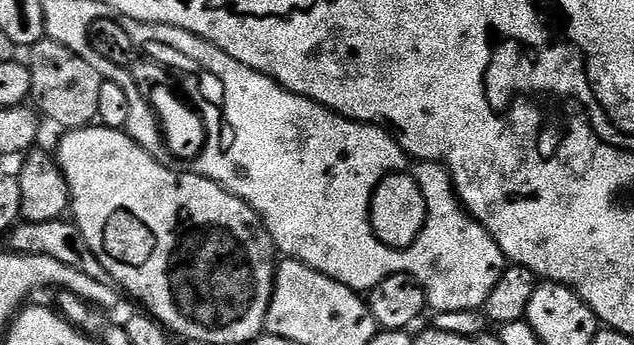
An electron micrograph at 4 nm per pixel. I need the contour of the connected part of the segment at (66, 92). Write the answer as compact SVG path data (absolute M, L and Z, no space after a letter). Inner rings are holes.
M46 38L34 44L28 49L27 56L31 100L46 121L54 120L62 124L62 129L72 130L92 125L97 120L99 86L103 79L102 69L98 65L97 69L80 51L68 44L60 44L55 38Z

